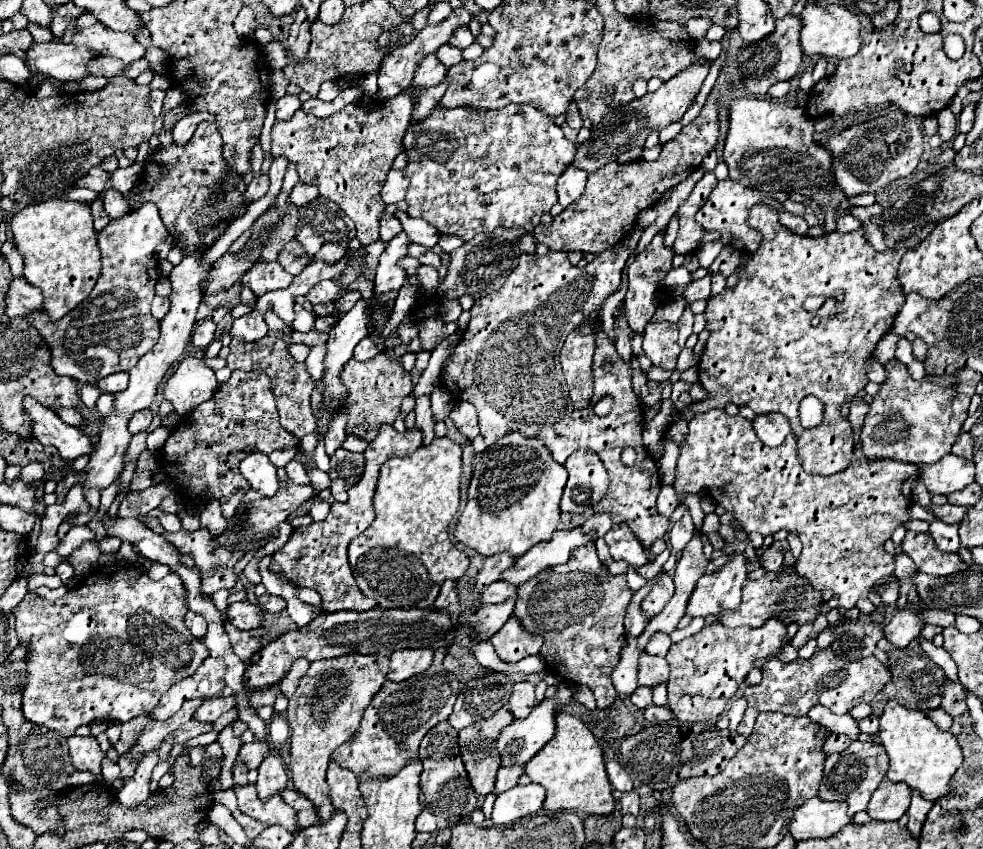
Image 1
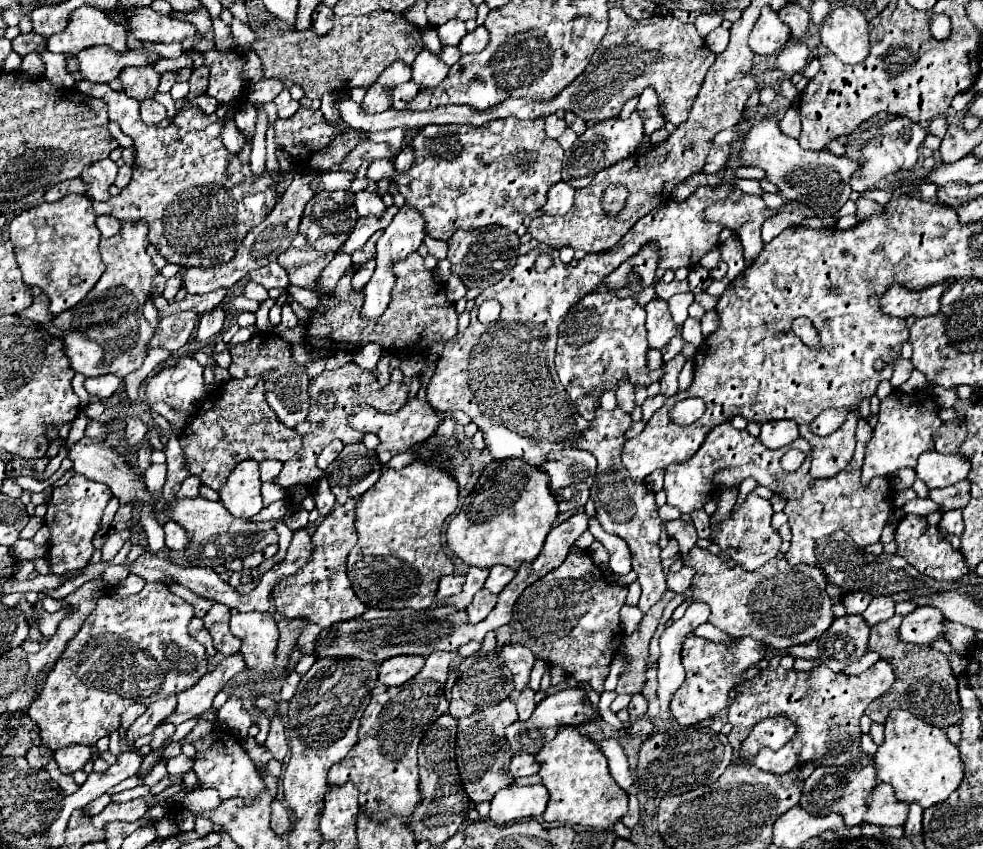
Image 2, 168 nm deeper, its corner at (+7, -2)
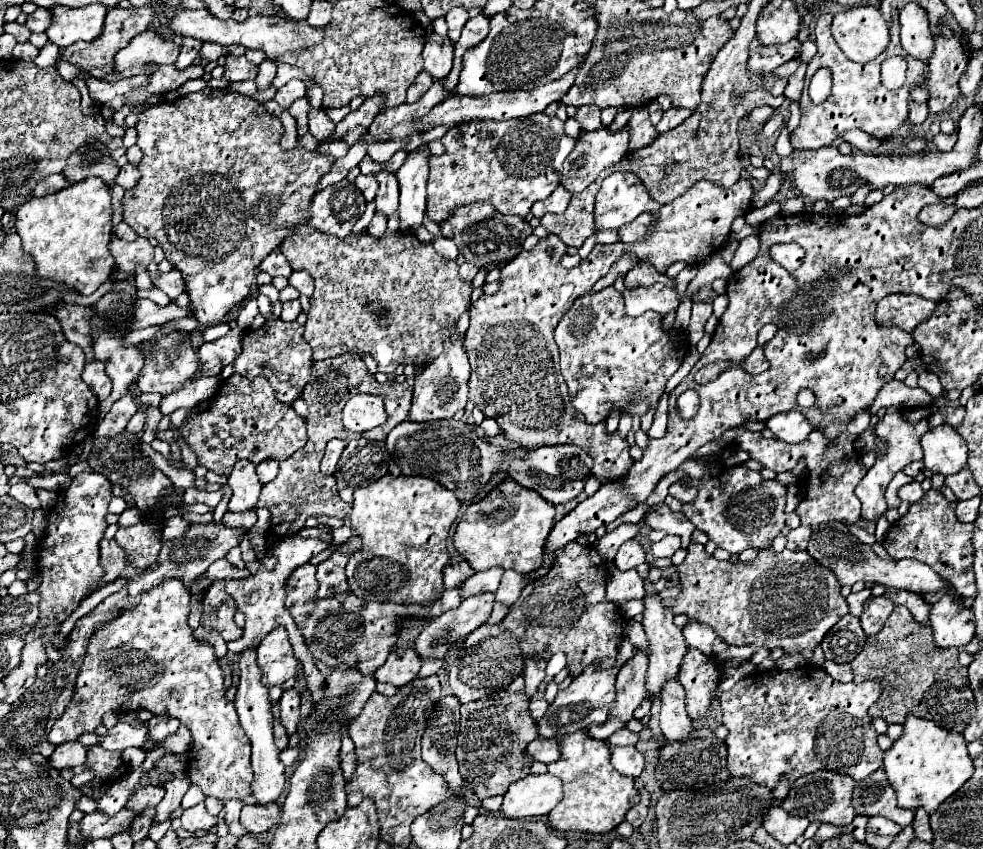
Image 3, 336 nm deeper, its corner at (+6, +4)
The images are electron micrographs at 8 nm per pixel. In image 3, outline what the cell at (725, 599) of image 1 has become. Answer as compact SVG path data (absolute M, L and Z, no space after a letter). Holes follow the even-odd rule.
M670 680L664 686L660 728L668 742L686 740L694 732L692 718L686 714L686 706L684 706L684 690L678 680Z

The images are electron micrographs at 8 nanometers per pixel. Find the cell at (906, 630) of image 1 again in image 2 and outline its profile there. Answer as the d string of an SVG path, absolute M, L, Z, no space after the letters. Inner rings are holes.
M919 606L911 614L903 616L899 636L901 642L911 642L919 646L931 644L937 636L943 634L943 614L931 606Z

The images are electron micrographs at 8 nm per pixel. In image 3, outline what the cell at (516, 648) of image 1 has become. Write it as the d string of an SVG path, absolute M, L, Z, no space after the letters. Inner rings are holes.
M526 660L526 670L524 670L524 680L526 680L526 696L530 698L540 682L546 678L546 662L544 660Z

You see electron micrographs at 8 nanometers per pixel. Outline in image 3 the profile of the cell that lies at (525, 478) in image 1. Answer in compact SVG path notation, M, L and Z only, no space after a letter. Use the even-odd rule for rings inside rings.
M506 478L484 500L470 504L456 528L454 548L472 570L500 566L516 572L534 572L542 566L542 548L554 528L554 506L538 492L522 488Z

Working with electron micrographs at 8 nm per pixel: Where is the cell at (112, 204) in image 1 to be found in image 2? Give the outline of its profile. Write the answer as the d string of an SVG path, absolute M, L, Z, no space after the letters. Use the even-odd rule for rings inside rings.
M109 158L99 160L81 172L81 178L91 184L89 196L93 200L109 200L109 186L113 184L115 176L117 176L117 164Z

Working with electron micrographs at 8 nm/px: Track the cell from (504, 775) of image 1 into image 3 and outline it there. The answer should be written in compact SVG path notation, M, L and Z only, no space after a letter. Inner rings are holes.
M536 738L528 744L528 752L534 760L550 764L556 762L560 758L560 750L558 750L558 738L550 740L550 738Z

